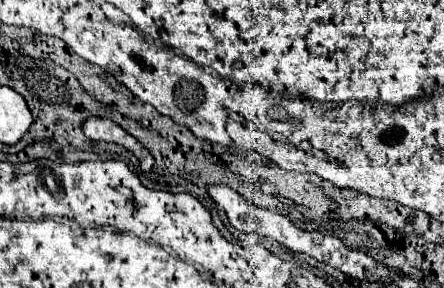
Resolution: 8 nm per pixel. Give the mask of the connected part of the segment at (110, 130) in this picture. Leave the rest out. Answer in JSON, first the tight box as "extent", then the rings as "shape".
{"extent":[82,117,154,171],"shape":[[[90,117],[84,121],[82,129],[84,129],[84,135],[90,137],[92,141],[116,143],[116,145],[122,145],[128,151],[132,151],[138,157],[142,171],[152,169],[154,157],[150,155],[150,151],[138,139],[134,139],[130,133],[126,133],[118,123],[114,123],[110,119],[102,119],[102,117]]]}

